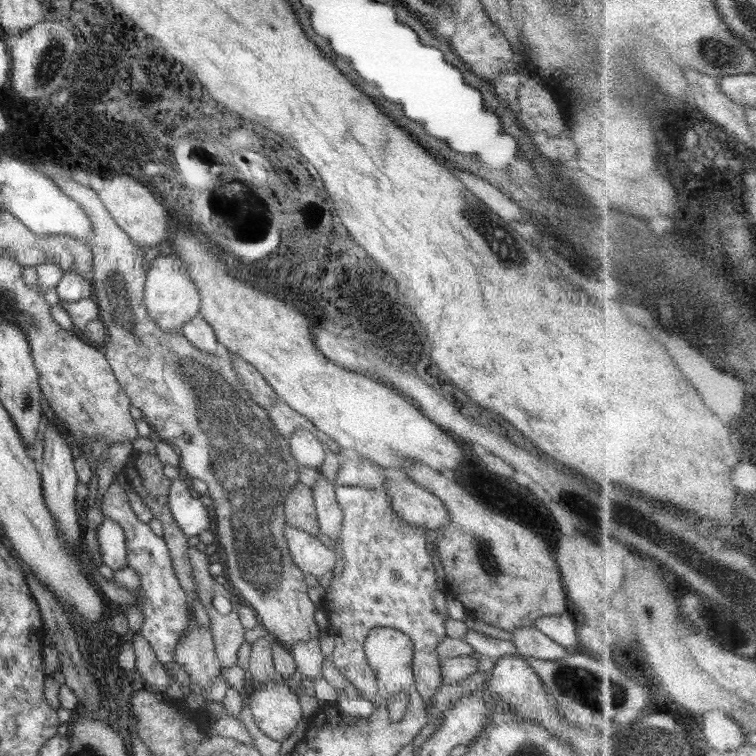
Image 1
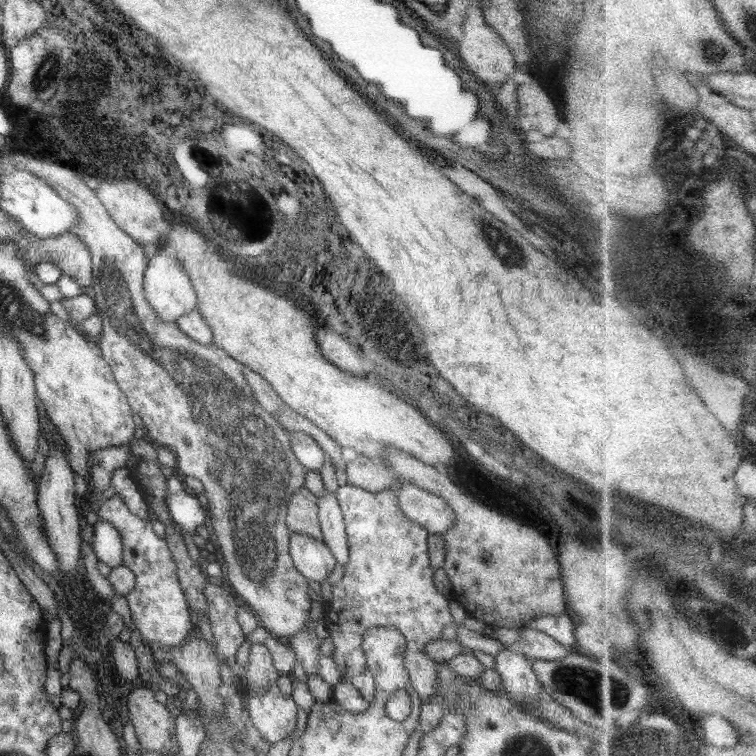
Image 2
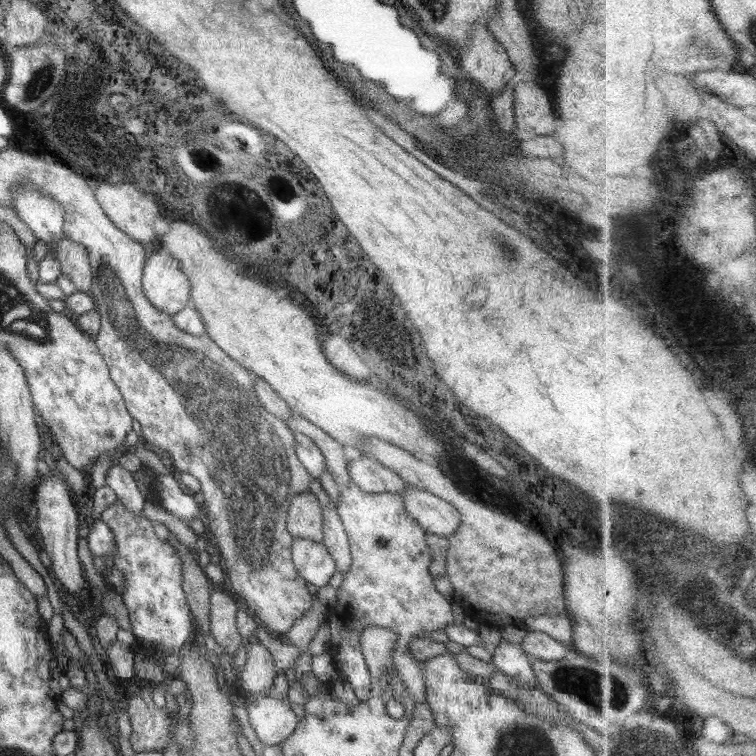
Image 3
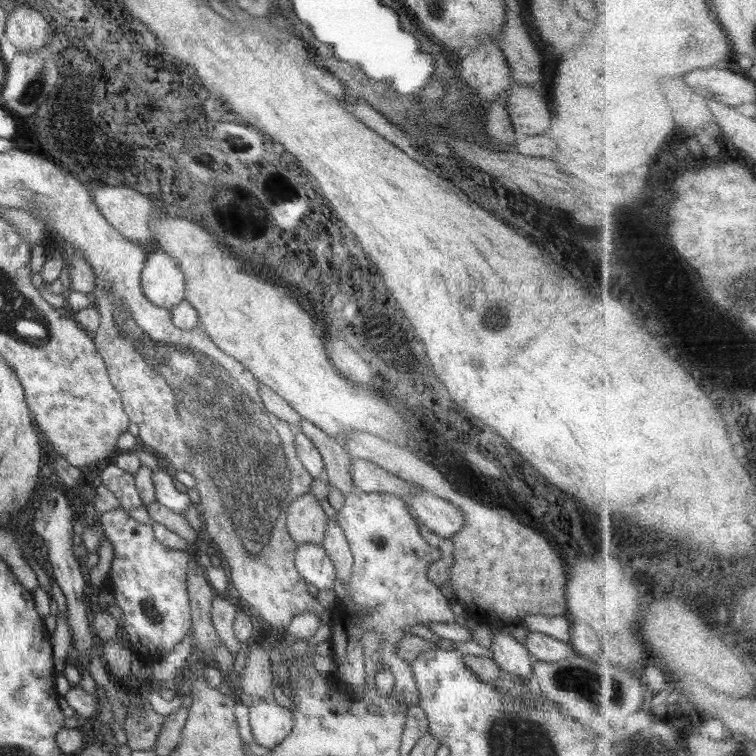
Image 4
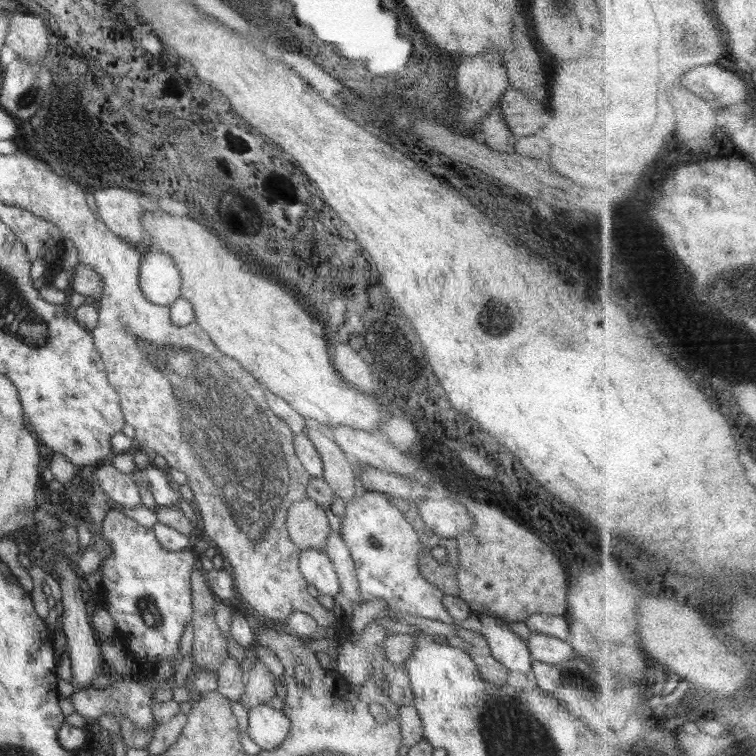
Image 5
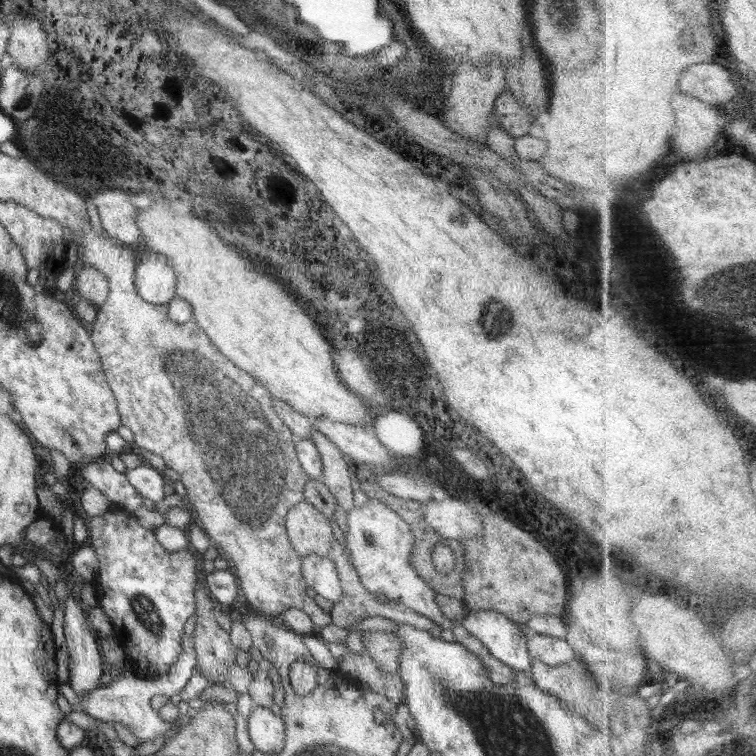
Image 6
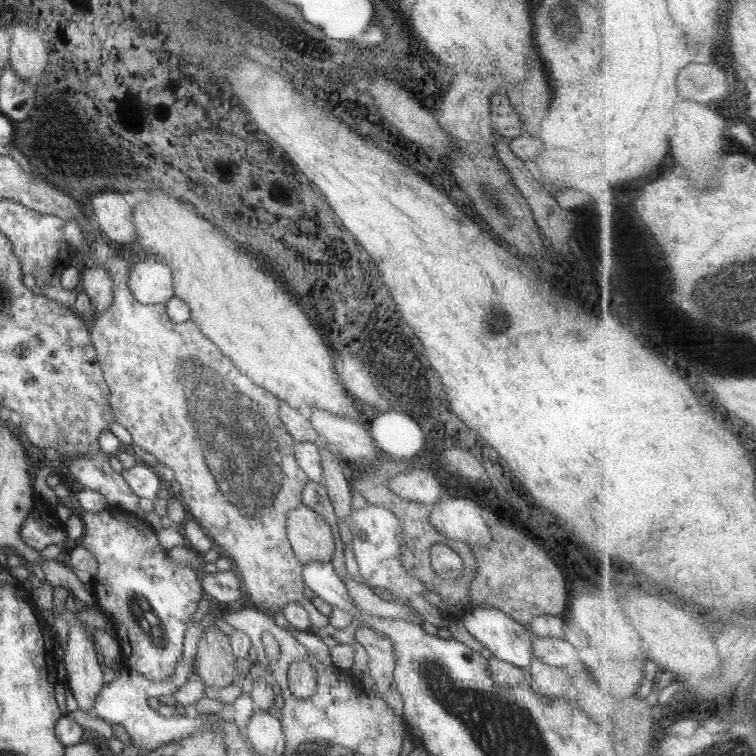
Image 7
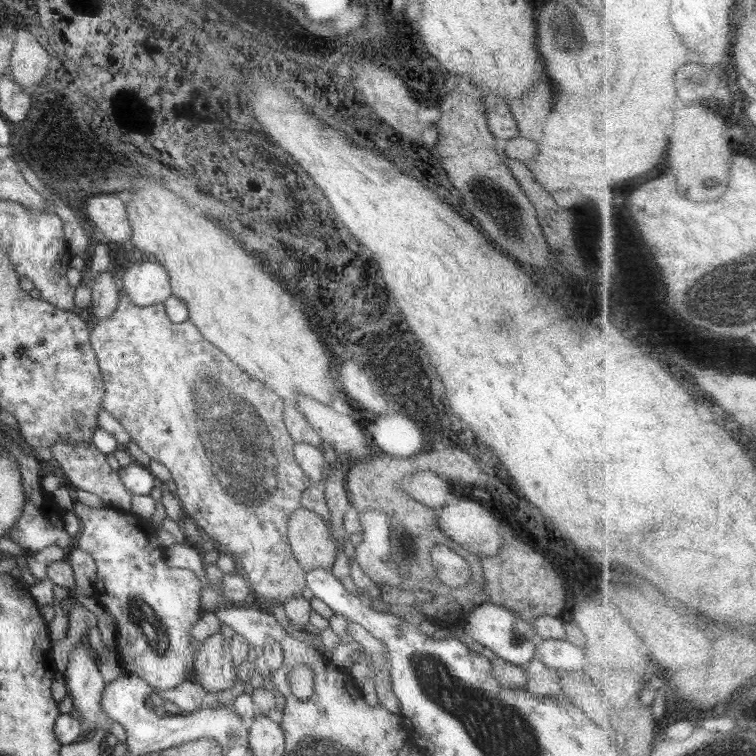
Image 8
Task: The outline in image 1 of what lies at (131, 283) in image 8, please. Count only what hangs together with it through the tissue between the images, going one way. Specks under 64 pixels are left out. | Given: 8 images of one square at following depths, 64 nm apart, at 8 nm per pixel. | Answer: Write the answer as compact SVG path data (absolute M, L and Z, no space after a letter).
M158 256L150 261L146 273L144 302L149 318L166 333L181 333L183 325L199 315L201 298L197 286L181 271L183 262L178 256Z

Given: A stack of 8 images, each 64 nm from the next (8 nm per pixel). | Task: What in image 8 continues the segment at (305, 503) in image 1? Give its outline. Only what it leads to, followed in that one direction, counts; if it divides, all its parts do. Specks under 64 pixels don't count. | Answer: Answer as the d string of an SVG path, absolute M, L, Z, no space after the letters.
M300 507L290 514L287 537L292 552L304 572L314 568L331 569L336 558L336 543L326 519Z

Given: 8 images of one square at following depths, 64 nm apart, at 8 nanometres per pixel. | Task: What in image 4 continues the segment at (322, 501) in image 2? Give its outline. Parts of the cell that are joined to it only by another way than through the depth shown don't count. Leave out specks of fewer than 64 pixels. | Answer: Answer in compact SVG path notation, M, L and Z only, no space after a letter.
M328 518L325 537L321 545L334 563L336 577L340 578L343 584L348 583L354 564L354 557L346 540L344 530L338 525L338 521Z

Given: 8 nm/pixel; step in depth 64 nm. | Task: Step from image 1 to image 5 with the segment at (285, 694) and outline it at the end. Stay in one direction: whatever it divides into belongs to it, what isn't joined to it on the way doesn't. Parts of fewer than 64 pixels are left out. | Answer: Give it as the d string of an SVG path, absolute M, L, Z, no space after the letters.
M261 704L249 709L247 735L259 744L261 750L271 751L279 747L290 732L290 719L282 710L276 710L269 704Z

